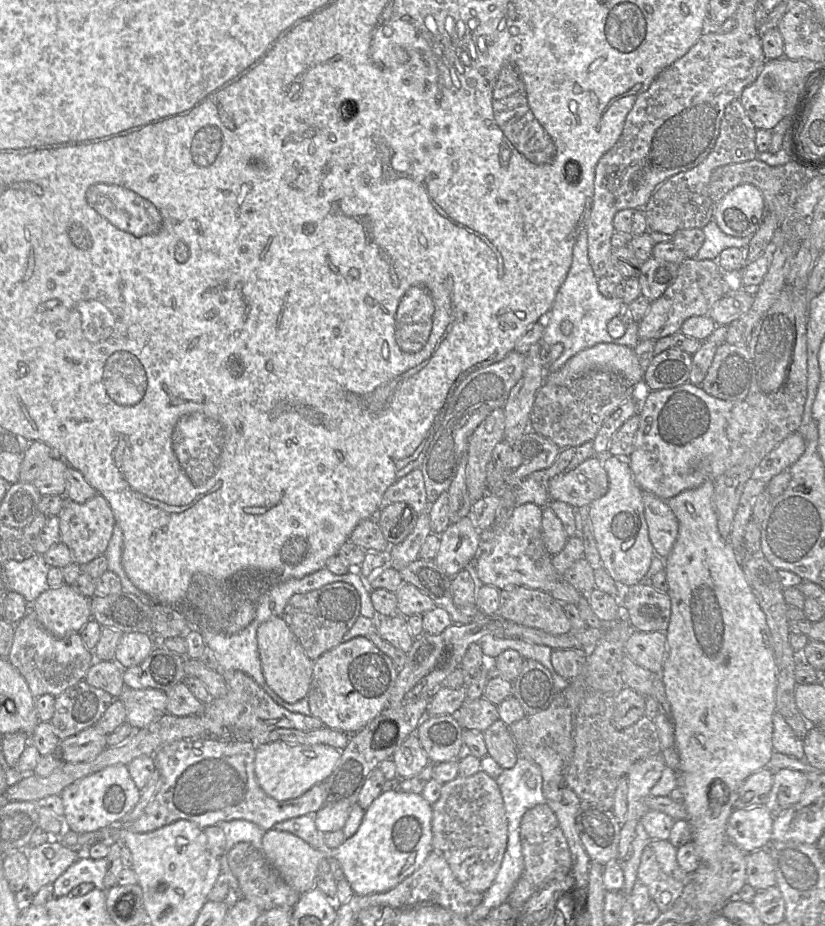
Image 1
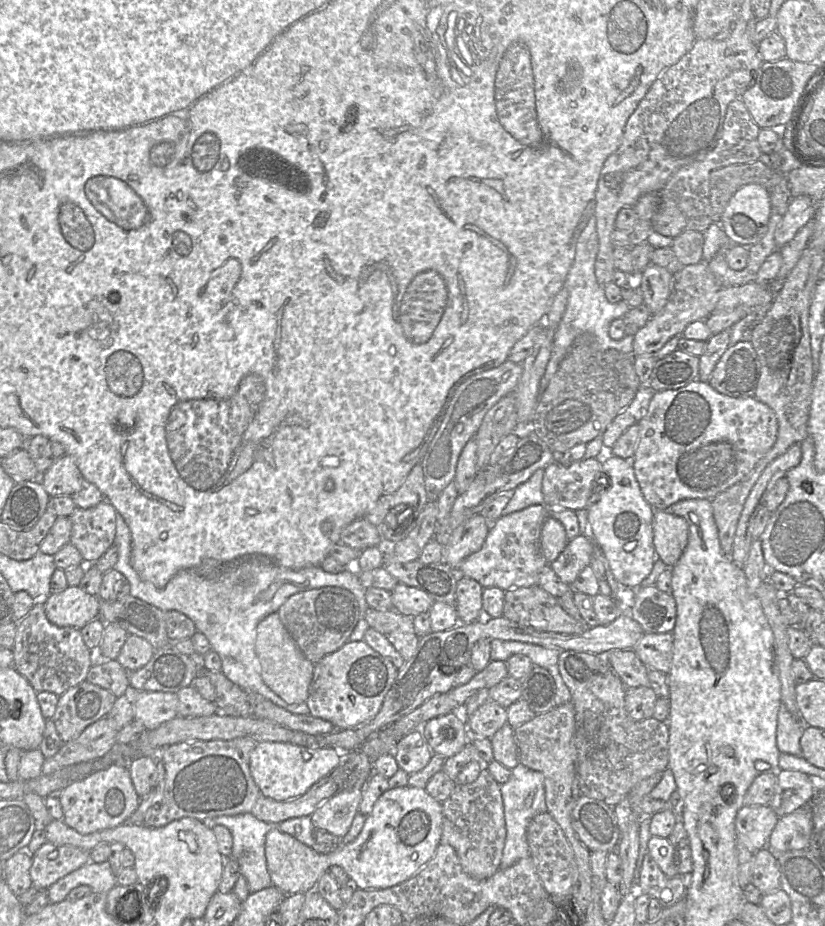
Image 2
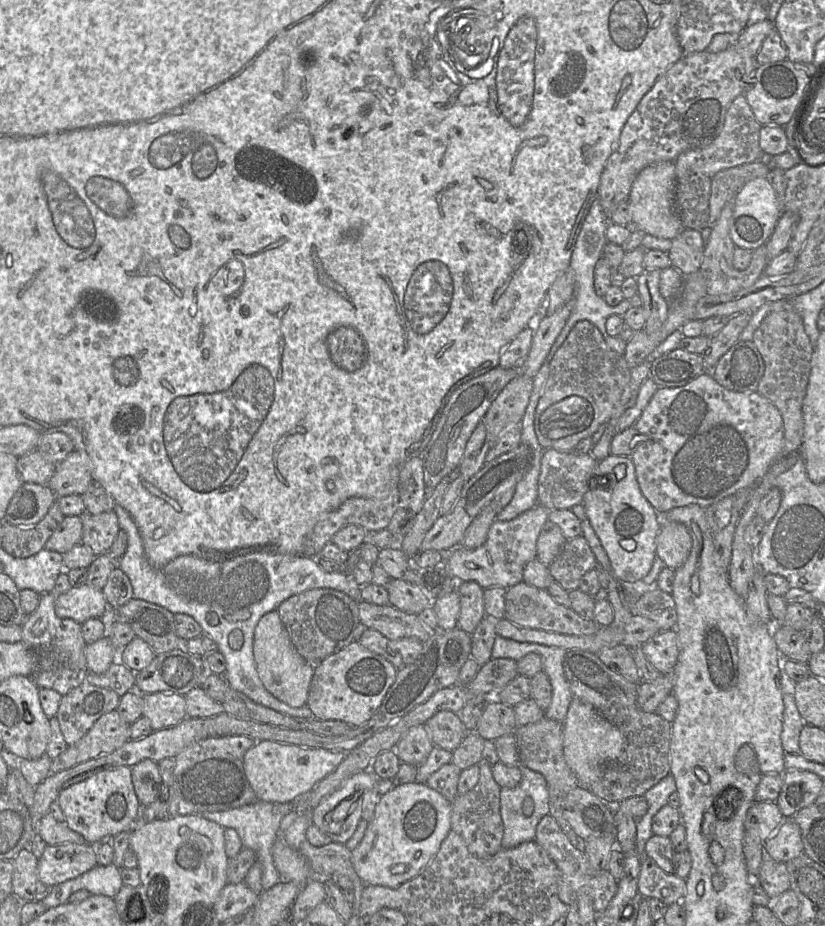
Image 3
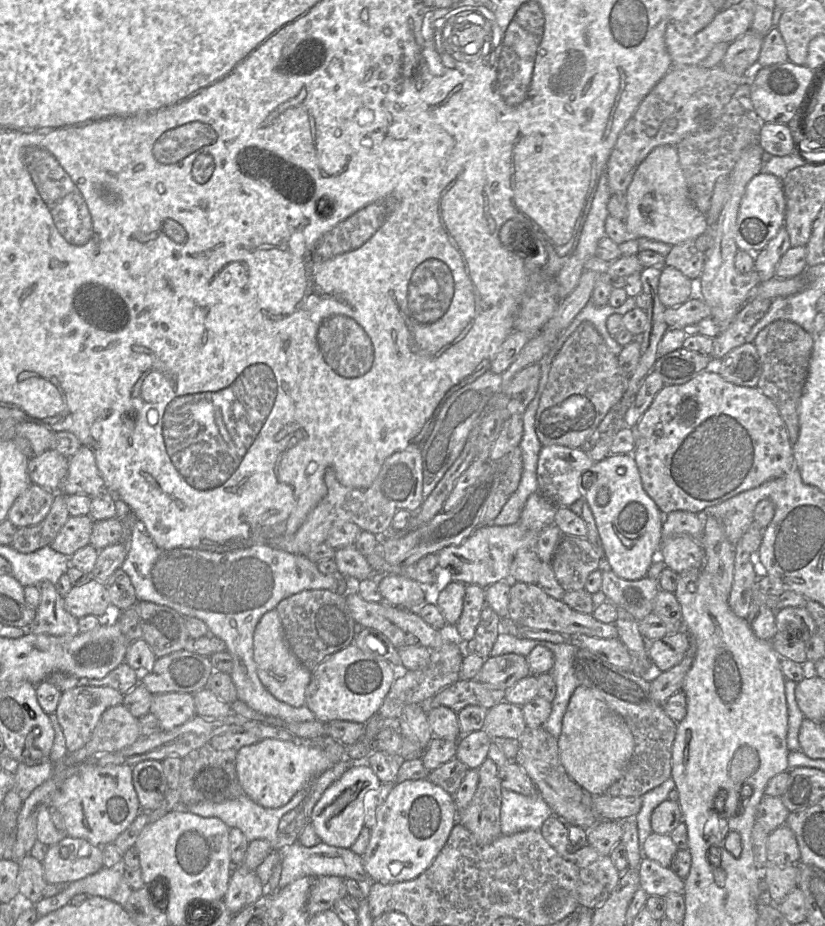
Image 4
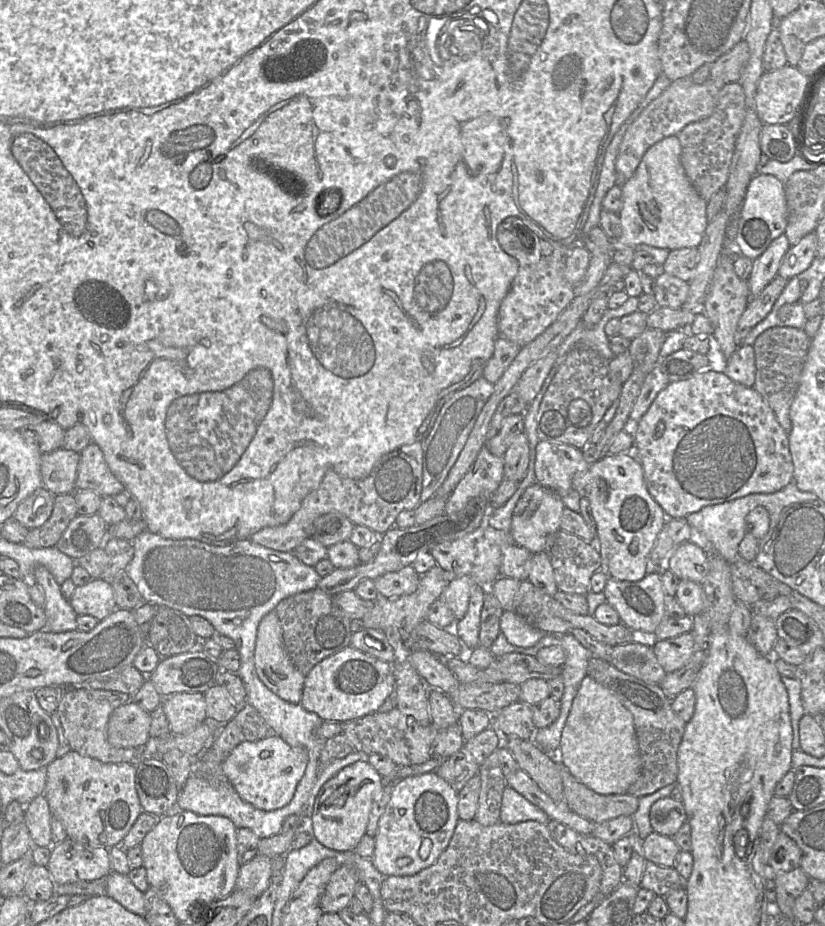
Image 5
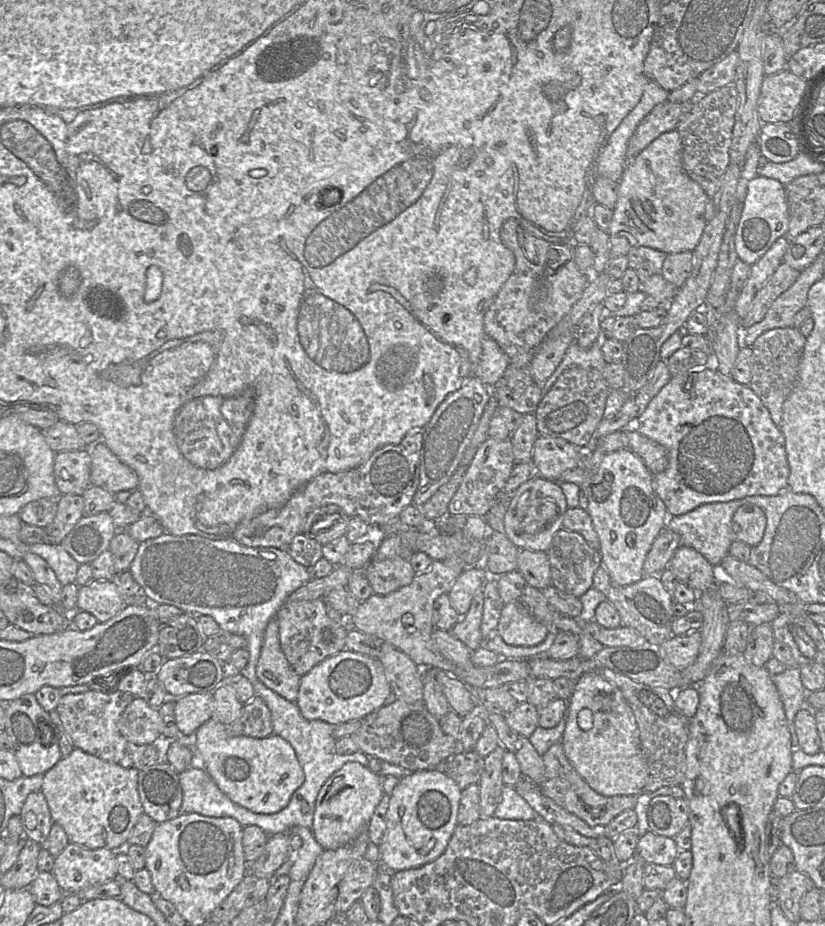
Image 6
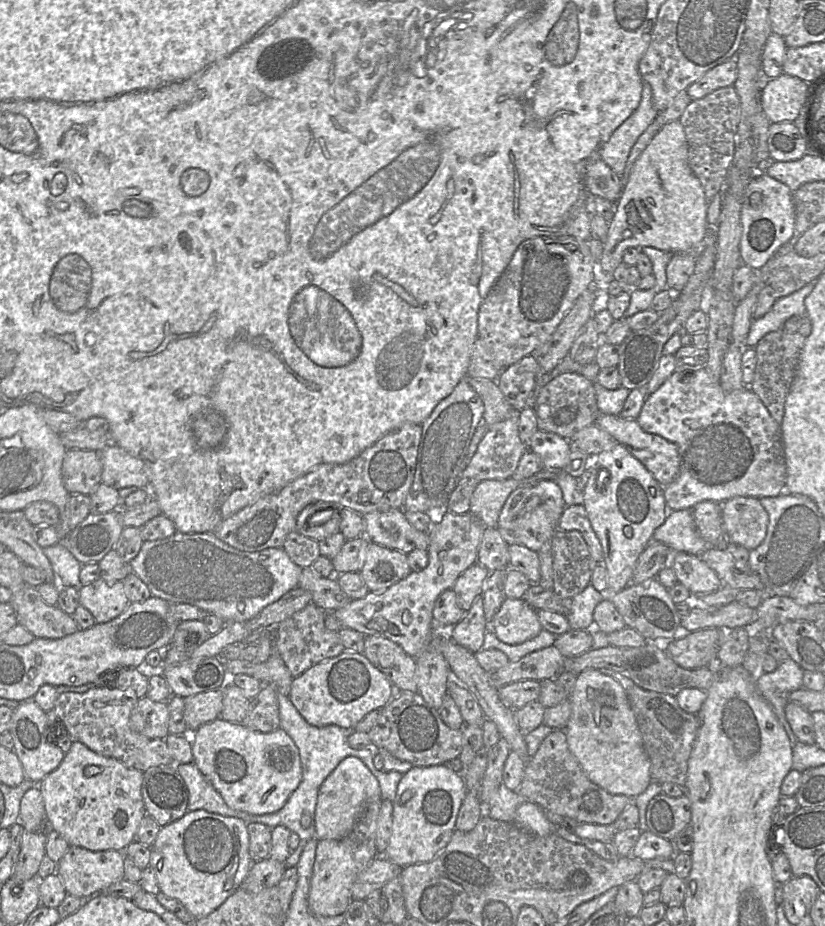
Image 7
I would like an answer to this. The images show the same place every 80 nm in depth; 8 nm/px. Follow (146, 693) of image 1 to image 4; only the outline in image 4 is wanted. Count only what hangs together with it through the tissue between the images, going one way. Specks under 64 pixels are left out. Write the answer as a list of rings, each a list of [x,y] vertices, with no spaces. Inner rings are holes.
[[[177,692],[155,694],[149,712],[158,719],[161,731],[169,731],[196,715],[193,694]]]

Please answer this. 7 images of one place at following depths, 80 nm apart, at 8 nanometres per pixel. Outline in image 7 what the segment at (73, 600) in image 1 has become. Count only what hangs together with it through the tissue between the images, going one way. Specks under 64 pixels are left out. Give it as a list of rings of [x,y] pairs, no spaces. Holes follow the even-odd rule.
[[[99,578],[79,588],[79,604],[85,607],[95,618],[96,623],[106,623],[119,616],[130,604],[121,581],[107,583]]]

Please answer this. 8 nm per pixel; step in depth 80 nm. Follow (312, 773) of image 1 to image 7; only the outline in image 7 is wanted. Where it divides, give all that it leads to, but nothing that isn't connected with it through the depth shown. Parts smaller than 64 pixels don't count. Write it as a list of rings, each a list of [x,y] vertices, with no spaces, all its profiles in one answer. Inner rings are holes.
[[[219,717],[195,730],[190,742],[193,762],[234,810],[251,815],[275,813],[302,780],[299,750],[280,728],[262,733]]]

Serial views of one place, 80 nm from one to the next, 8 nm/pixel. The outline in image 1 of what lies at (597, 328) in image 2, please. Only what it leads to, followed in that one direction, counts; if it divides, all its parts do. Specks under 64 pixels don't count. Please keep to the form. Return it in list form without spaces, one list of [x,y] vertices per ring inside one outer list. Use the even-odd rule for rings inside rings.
[[[581,230],[573,248],[573,260],[565,281],[559,288],[554,303],[544,319],[544,333],[540,345],[542,359],[546,367],[546,375],[558,371],[564,364],[577,353],[591,348],[599,343],[617,344],[634,349],[638,342],[639,324],[633,322],[626,327],[626,333],[621,338],[612,338],[607,330],[609,321],[617,317],[623,304],[621,298],[606,298],[598,289],[598,279],[595,277],[588,256],[587,230]],[[569,321],[573,324],[573,330],[569,335],[561,331],[561,324]],[[556,344],[563,345],[560,356],[550,365],[550,348]]]

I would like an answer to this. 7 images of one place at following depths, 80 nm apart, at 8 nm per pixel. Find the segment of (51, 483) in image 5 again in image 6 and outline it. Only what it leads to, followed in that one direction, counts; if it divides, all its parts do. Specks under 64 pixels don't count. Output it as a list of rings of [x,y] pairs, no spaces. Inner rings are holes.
[[[86,448],[57,452],[53,470],[61,495],[82,495],[91,486],[91,455]]]

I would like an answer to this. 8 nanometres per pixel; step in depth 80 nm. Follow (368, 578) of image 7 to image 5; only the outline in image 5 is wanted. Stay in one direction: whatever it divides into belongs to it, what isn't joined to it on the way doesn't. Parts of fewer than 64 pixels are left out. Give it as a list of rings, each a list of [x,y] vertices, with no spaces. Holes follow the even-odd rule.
[[[412,565],[398,571],[386,573],[374,580],[379,594],[386,598],[398,598],[410,595],[417,590],[419,575]]]

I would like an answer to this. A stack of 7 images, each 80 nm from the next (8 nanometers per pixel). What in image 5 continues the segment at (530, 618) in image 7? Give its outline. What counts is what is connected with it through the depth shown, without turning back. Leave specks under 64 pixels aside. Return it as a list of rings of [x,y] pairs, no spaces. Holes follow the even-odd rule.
[[[512,609],[503,612],[500,619],[500,632],[511,644],[519,647],[532,647],[546,635]]]

